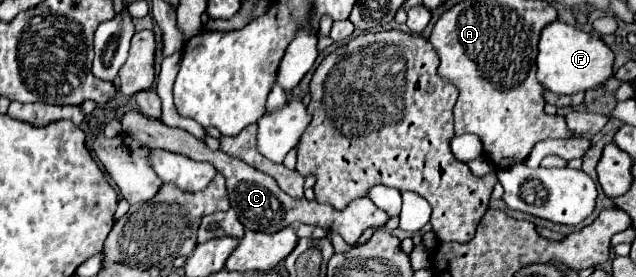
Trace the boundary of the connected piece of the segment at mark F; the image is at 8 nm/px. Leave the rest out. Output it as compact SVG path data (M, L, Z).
M562 24L562 32L544 32L538 42L538 82L554 94L576 94L604 86L614 76L614 52L596 36Z

